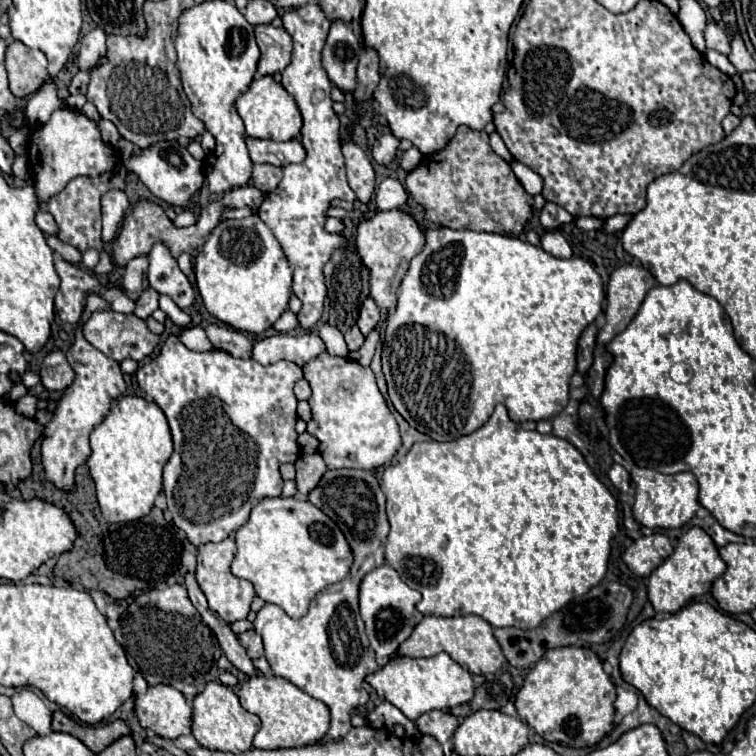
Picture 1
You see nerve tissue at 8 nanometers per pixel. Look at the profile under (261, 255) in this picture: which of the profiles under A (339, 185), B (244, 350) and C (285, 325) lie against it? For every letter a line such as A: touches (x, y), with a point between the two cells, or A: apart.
A: touches (279, 246)
B: touches (233, 327)
C: touches (279, 317)

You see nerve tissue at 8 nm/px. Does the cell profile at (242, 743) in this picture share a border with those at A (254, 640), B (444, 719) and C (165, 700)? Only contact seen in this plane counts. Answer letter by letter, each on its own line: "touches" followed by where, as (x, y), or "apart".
A: apart
B: apart
C: touches (191, 719)

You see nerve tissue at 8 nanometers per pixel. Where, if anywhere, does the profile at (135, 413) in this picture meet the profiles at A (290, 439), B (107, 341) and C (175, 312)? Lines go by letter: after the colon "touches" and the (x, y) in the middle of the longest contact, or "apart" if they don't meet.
A: touches (170, 433)
B: apart
C: apart

